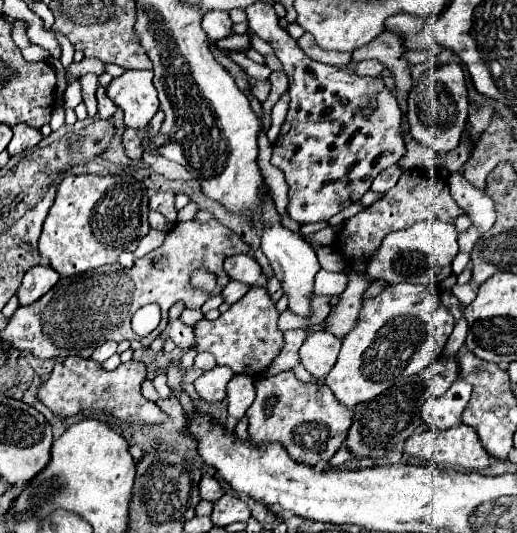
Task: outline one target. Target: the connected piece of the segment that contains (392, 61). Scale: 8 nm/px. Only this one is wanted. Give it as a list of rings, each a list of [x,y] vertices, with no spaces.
[[[384,31],[376,39],[372,39],[372,43],[356,49],[352,53],[352,63],[364,61],[364,59],[376,59],[376,61],[384,63],[392,71],[394,81],[396,81],[398,103],[402,107],[402,129],[408,129],[408,121],[404,117],[404,113],[406,113],[404,99],[406,99],[406,95],[408,95],[410,87],[412,87],[412,81],[410,81],[408,63],[402,59],[402,53],[404,53],[404,47],[402,47],[400,37],[390,33],[390,31]]]

